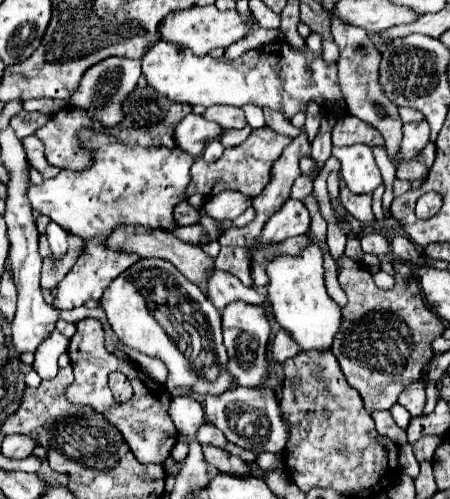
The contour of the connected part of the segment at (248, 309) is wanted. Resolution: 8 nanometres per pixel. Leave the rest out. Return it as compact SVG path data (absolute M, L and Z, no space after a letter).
M230 303L222 311L222 329L224 329L224 345L228 349L228 373L236 381L236 387L262 389L270 373L270 363L266 357L270 323L266 319L264 309L252 307L248 303Z

